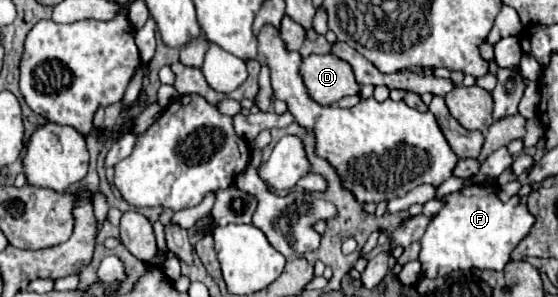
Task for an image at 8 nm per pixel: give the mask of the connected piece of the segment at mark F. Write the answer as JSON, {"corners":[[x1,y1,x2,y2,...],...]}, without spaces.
{"corners":[[470,185,450,193,446,195,444,209,432,217,422,237,422,275,436,279,456,269,502,271,510,261,510,253,530,233,532,225,534,217,518,195,502,203,492,185]]}

